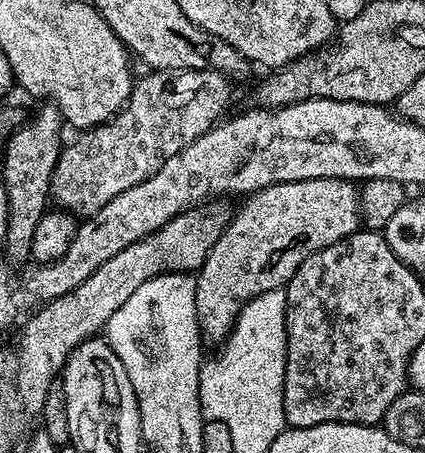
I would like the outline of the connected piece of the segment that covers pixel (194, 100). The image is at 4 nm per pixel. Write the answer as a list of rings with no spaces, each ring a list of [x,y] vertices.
[[[184,69],[182,71],[151,71],[134,82],[123,110],[105,125],[78,134],[75,142],[64,144],[59,150],[57,165],[51,175],[49,197],[58,208],[75,214],[76,218],[92,217],[109,199],[129,191],[137,183],[149,179],[173,155],[193,143],[224,116],[223,108],[231,97],[231,85],[224,74],[215,69]]]

